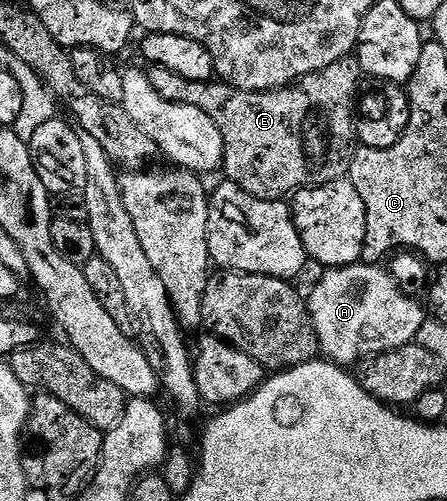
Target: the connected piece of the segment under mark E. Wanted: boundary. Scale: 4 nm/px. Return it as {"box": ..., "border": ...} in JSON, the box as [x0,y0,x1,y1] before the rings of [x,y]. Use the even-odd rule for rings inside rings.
{"box":[168,55,362,201],"border":[[[349,55],[330,63],[317,73],[311,73],[293,81],[284,89],[271,89],[265,93],[252,93],[249,89],[237,89],[231,83],[192,82],[186,78],[169,76],[168,85],[176,89],[175,96],[186,105],[196,105],[222,131],[224,140],[223,172],[227,180],[234,182],[242,191],[263,201],[278,201],[301,189],[315,189],[318,185],[328,185],[339,181],[349,172],[350,158],[354,152],[354,98],[356,80],[362,77],[360,62]]]}

